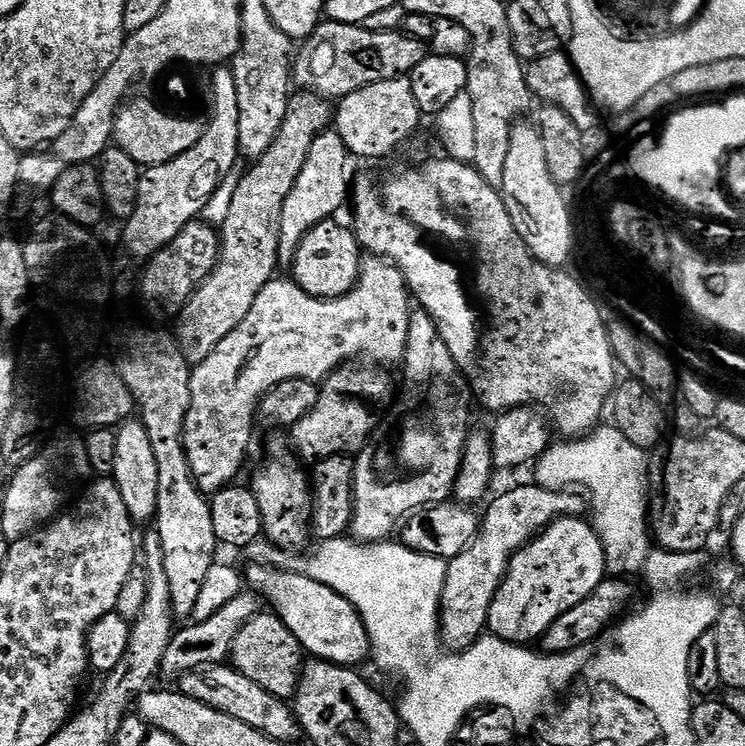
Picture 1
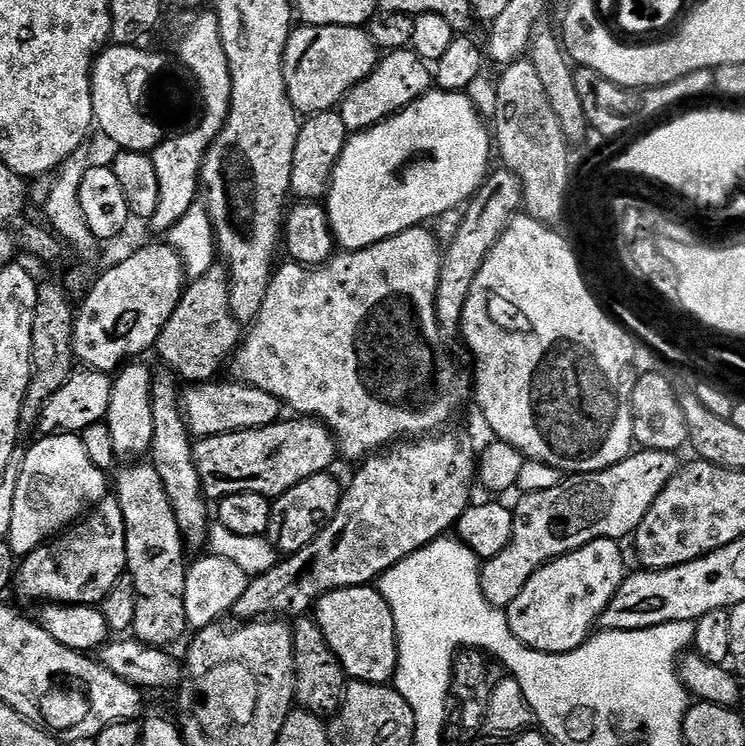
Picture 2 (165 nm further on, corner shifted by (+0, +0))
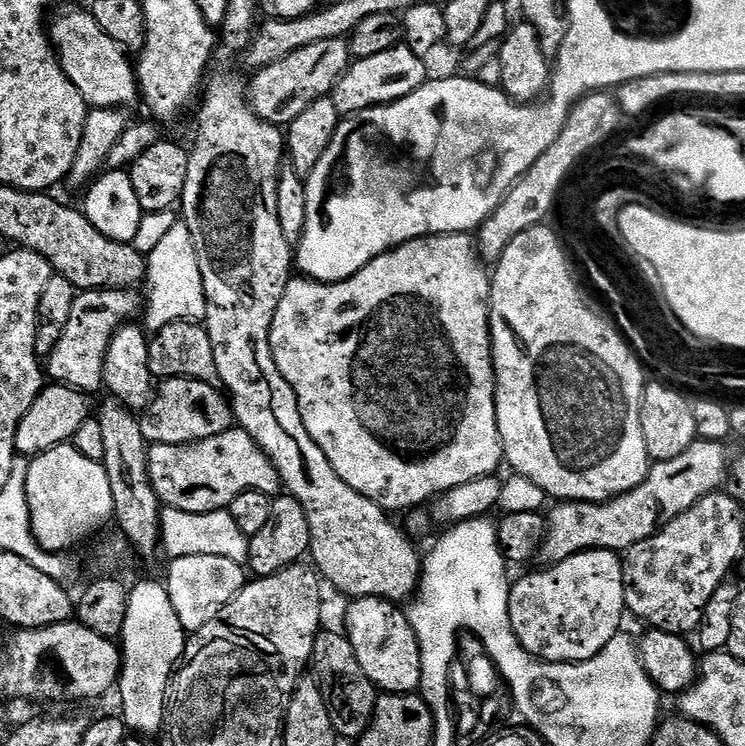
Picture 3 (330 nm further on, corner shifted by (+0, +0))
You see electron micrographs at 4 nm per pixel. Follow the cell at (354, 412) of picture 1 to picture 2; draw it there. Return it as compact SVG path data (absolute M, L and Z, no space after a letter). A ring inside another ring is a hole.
M284 418L265 428L197 439L192 457L205 497L219 502L230 494L253 492L275 498L314 474L329 471L331 464L338 460L338 445L332 429L315 418L295 419Z

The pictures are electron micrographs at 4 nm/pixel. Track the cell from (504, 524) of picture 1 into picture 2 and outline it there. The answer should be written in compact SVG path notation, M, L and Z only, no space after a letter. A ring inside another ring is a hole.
M633 451L622 462L602 470L595 478L572 478L569 484L561 488L544 488L541 492L528 492L517 504L512 513L512 540L494 558L483 561L480 573L480 585L484 591L486 602L494 607L506 610L522 594L522 586L530 582L530 578L549 560L570 554L582 546L595 540L623 541L623 536L631 537L646 518L650 506L654 506L654 498L674 478L682 467L681 457L674 452Z

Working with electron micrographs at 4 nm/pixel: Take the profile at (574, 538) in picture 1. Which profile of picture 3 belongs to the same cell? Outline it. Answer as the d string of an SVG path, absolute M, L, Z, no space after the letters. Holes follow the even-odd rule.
M606 548L579 552L562 562L532 572L511 585L508 613L514 634L522 647L538 660L550 664L580 664L594 658L621 631L624 607L624 565L621 557Z

